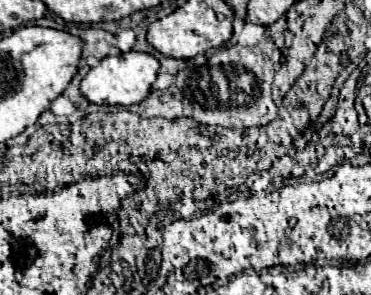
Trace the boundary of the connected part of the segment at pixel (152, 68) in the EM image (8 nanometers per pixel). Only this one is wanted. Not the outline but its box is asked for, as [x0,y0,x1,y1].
[80,51,160,107]

